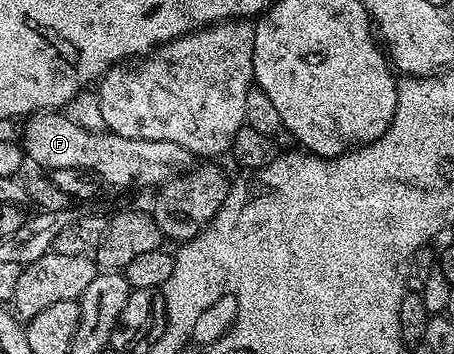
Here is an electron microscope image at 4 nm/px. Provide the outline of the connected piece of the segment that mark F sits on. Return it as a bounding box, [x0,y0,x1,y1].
[20,111,195,189]

